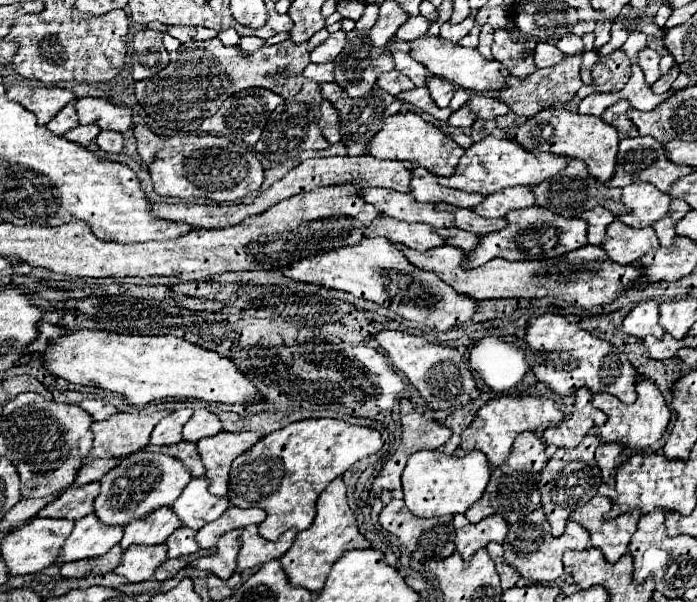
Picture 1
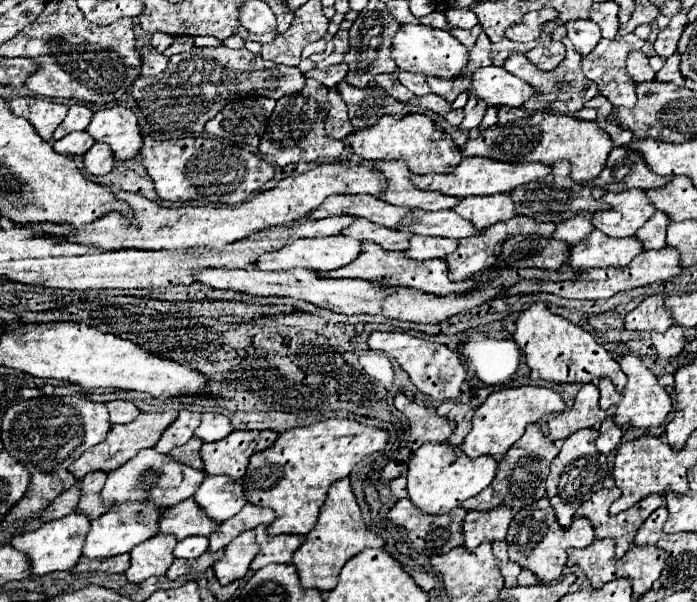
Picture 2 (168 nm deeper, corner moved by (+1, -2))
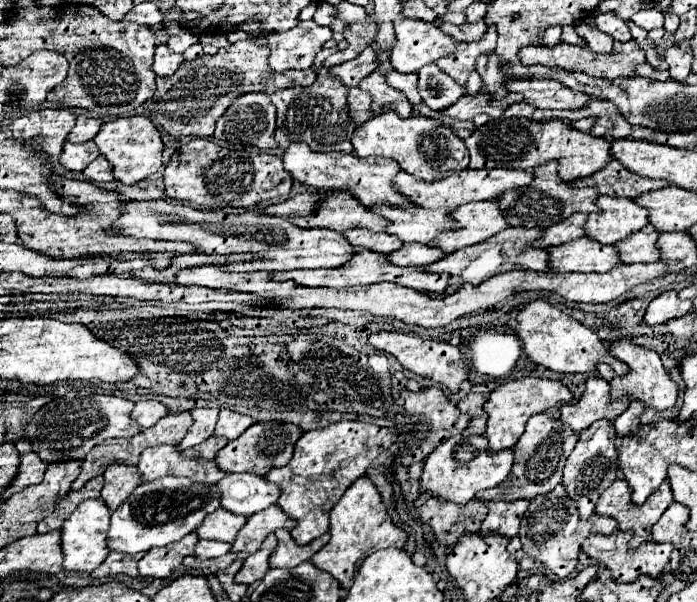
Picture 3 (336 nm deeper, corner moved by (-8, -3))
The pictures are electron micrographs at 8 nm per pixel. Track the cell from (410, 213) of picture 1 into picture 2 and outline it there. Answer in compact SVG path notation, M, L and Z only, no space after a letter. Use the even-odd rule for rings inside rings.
M339 194L339 196L329 196L317 210L309 214L309 218L321 220L329 216L357 216L357 218L367 218L379 226L385 228L395 228L397 222L401 222L405 216L411 212L407 208L397 208L387 202L377 200L375 196L351 196L351 194Z

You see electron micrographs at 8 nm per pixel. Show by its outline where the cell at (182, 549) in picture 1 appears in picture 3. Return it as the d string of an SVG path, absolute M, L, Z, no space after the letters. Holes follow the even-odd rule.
M198 541L194 547L194 555L200 559L220 557L228 551L230 551L230 543L224 543L224 541Z

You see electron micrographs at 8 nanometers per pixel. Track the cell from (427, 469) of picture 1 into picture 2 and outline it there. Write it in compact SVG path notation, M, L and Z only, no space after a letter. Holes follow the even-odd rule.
M429 442L423 444L411 458L409 470L407 470L407 492L411 502L427 512L427 514L445 514L457 506L461 506L463 500L477 496L481 490L485 490L497 472L497 460L495 458L467 458L461 446L453 446L449 442Z

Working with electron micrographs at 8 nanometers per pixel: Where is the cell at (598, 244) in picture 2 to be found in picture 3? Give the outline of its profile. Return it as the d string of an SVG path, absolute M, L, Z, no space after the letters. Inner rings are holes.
M590 237L574 239L562 247L550 247L552 273L606 273L622 265L620 253L614 245L602 245Z

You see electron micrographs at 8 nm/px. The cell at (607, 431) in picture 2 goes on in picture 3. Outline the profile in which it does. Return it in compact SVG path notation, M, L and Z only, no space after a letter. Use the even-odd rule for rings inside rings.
M632 401L630 407L614 421L618 437L630 435L640 425L640 413L642 413L642 409L644 409L644 405L640 401Z

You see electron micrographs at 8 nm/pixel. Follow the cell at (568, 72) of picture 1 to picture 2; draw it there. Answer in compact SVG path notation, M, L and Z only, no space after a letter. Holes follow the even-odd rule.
M573 20L573 22L567 22L565 28L571 42L577 44L577 50L581 52L581 56L587 56L601 40L601 32L591 20Z

